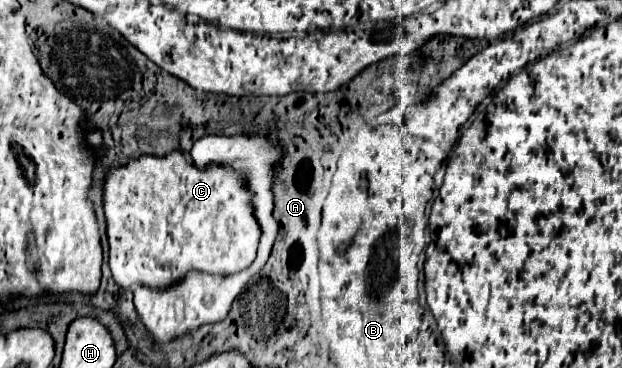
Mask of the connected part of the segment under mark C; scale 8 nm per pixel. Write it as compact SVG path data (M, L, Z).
M173 152L167 158L141 156L125 168L113 170L105 182L105 214L107 238L111 246L111 272L115 282L121 288L141 284L165 286L181 280L191 268L209 274L233 274L247 268L251 260L255 260L259 240L259 226L251 212L249 200L251 194L245 188L245 182L239 180L237 172L217 166L197 170L193 164L187 164L181 152Z

